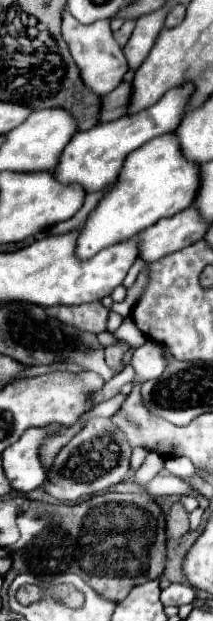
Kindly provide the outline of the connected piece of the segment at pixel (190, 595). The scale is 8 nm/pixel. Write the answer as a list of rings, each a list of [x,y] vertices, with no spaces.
[[[172,583],[168,589],[162,591],[160,595],[160,601],[164,605],[186,605],[186,603],[192,603],[196,597],[196,591],[190,587],[190,585],[180,585],[180,583]]]

